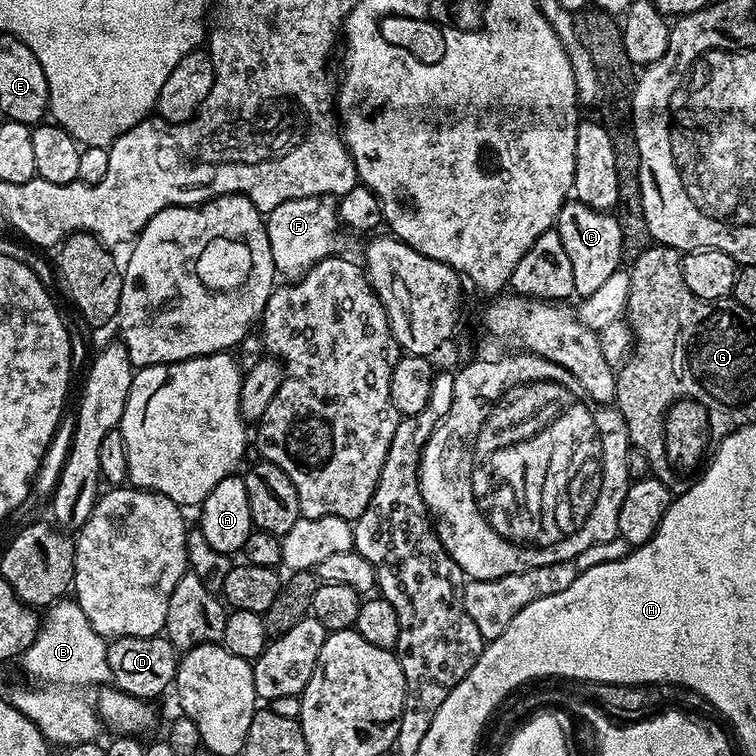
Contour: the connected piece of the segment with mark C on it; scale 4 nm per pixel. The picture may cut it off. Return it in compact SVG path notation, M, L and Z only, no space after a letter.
M569 198L556 215L554 231L562 238L562 246L566 246L566 258L570 258L570 266L574 270L574 293L577 297L594 294L594 290L599 290L606 283L606 278L610 278L610 274L614 274L621 267L622 230L611 211L596 212L592 208L587 208L582 201Z

